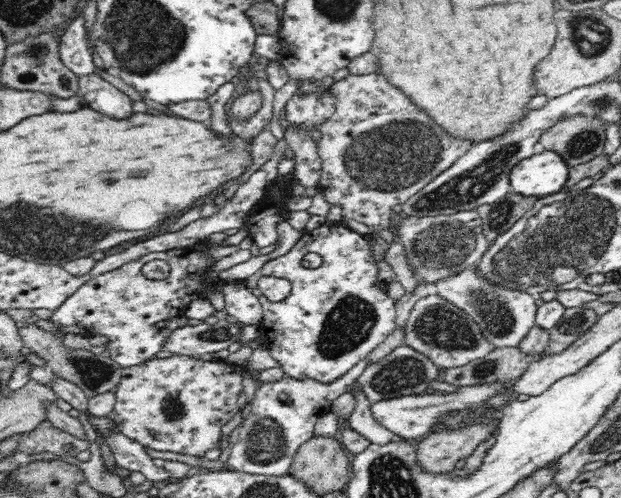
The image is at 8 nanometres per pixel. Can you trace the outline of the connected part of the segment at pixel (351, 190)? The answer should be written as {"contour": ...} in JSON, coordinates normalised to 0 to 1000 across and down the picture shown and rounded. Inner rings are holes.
{"contour":[[[612,145],[562,149],[533,173],[543,197],[541,225],[514,257],[517,275],[510,307],[519,331],[512,382],[536,412],[549,412],[552,434],[594,454],[602,466],[625,462],[634,414],[651,410],[662,394],[692,371],[702,353],[728,335],[760,293],[765,281],[725,273],[700,241],[686,233],[680,217],[660,205],[660,197],[631,173],[623,153]]]}

